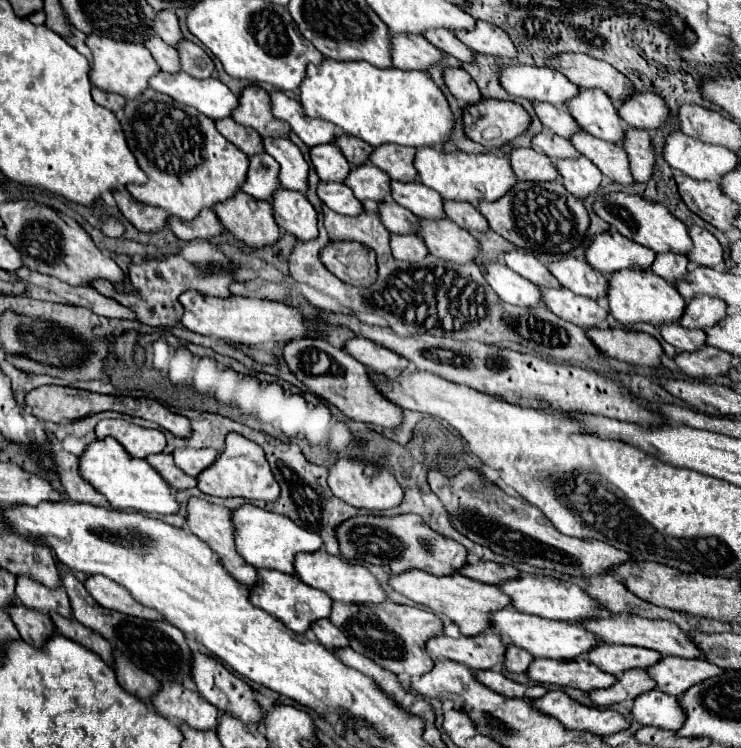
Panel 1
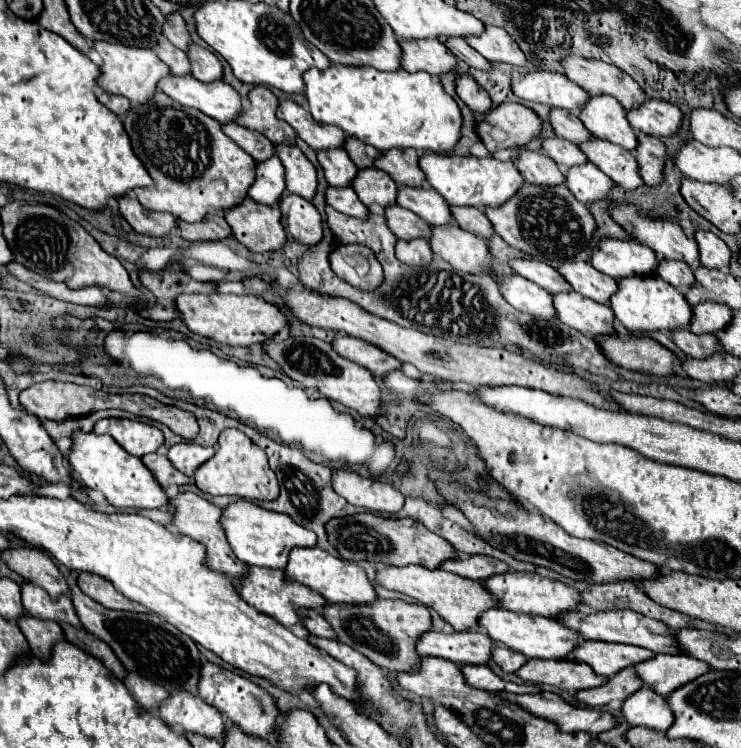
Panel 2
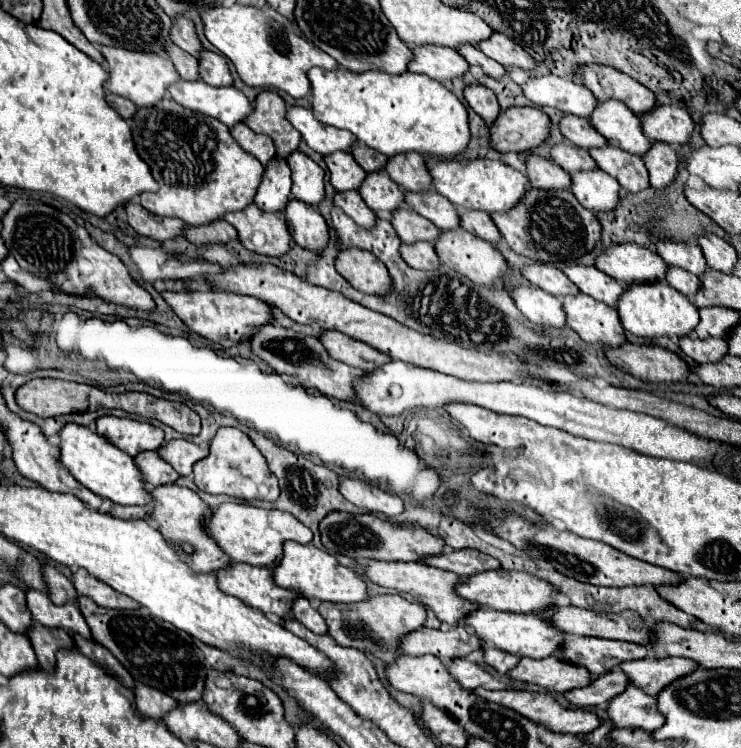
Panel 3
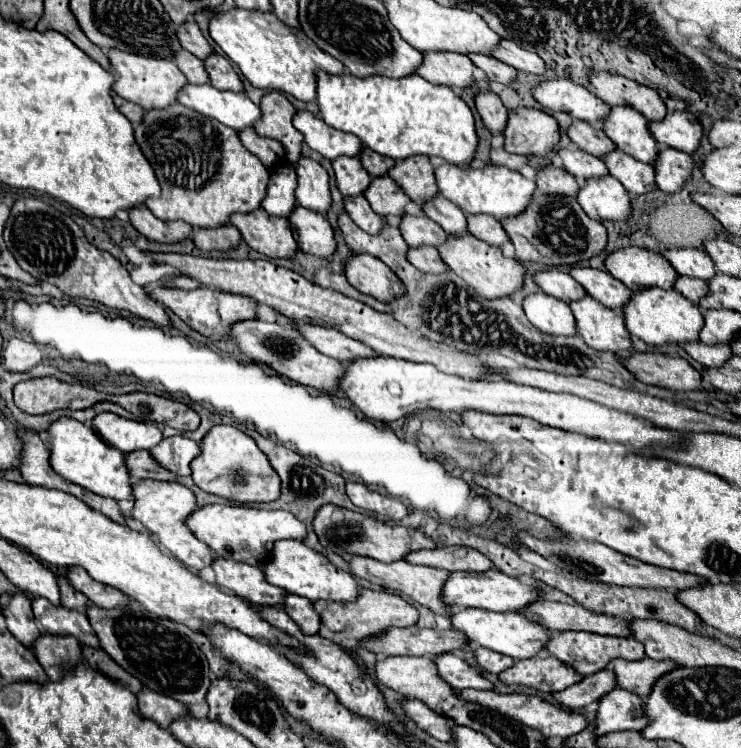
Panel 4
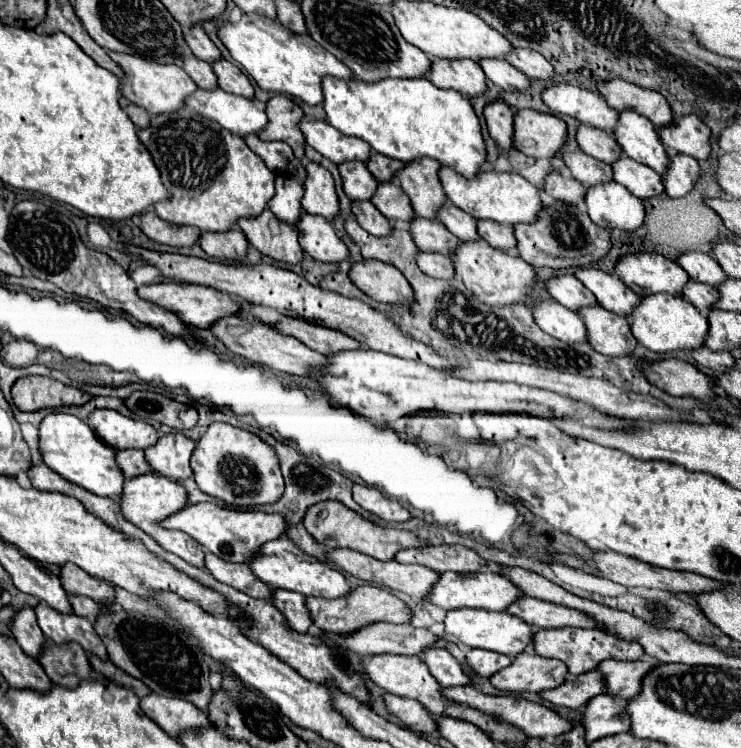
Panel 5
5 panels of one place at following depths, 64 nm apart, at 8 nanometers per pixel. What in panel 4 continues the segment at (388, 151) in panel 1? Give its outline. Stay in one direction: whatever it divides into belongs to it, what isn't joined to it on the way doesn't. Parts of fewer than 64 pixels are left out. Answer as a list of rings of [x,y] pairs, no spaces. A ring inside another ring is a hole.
[[[410,156],[408,160],[398,160],[390,170],[388,176],[414,200],[422,206],[426,200],[438,194],[438,186],[434,180],[434,168],[428,156]]]

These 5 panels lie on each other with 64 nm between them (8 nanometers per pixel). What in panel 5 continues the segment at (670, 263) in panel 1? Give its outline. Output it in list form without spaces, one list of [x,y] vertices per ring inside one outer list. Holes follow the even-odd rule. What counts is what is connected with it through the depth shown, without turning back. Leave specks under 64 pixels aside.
[[[690,280],[688,284],[684,284],[682,296],[688,302],[692,302],[702,314],[708,314],[714,308],[714,302],[718,300],[718,292],[712,286],[700,284],[700,282],[694,282],[694,280]]]

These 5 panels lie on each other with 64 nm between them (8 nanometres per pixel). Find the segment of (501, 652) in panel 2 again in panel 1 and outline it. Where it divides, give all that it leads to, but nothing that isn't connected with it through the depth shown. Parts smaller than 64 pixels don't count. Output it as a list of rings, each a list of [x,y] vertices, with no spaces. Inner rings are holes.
[[[508,646],[504,666],[506,666],[508,672],[526,672],[532,660],[534,660],[534,656],[530,652],[524,652],[524,648]]]

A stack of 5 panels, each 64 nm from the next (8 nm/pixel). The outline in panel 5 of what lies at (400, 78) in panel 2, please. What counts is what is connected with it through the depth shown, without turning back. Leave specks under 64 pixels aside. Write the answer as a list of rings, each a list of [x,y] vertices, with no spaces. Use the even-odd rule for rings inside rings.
[[[324,76],[322,92],[328,124],[346,136],[362,138],[372,150],[388,158],[406,164],[414,158],[428,156],[454,168],[466,178],[474,178],[480,164],[486,160],[478,116],[468,98],[456,90],[436,88],[426,78],[384,78],[366,84],[358,78],[340,80]]]

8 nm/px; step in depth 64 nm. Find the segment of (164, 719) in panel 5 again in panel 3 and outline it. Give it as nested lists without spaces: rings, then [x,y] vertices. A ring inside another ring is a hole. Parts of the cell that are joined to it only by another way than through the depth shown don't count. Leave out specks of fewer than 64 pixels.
[[[142,682],[134,684],[134,696],[136,696],[138,712],[148,718],[160,720],[166,712],[176,708],[176,700],[172,696],[168,696],[148,684],[142,684]]]

